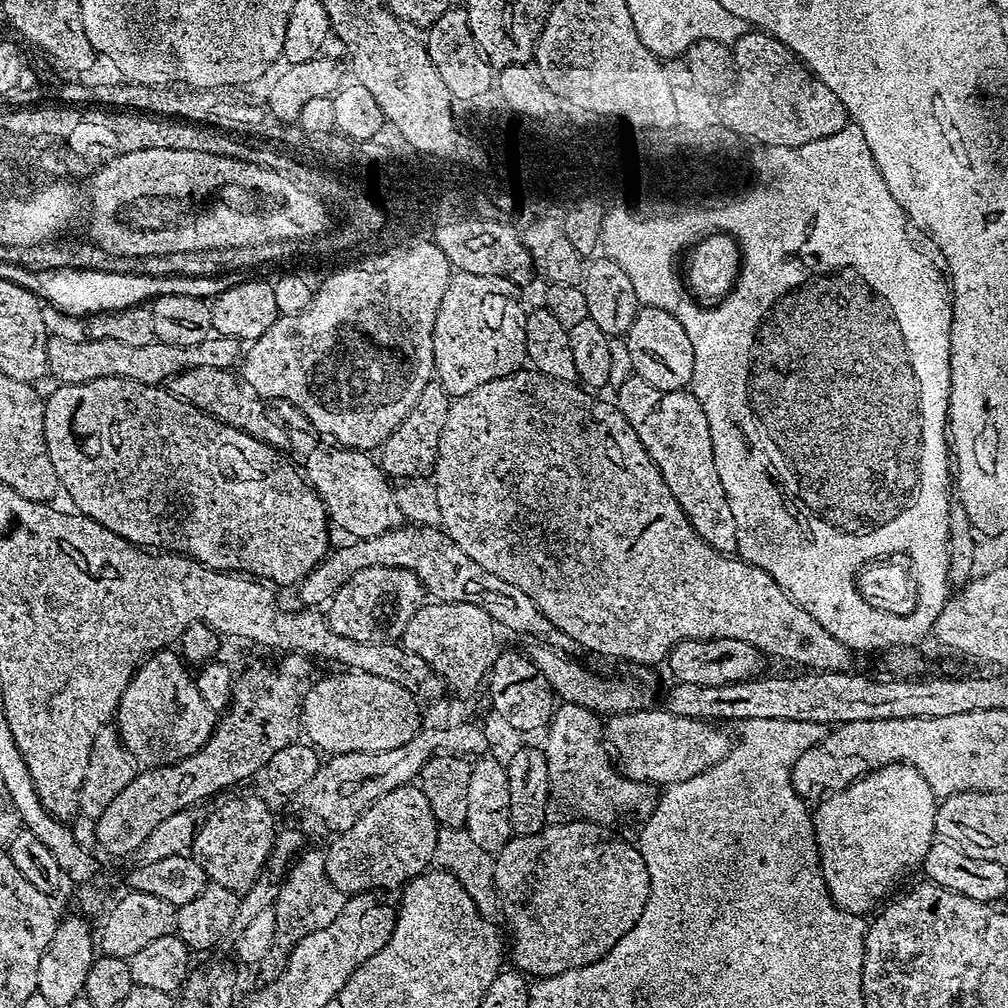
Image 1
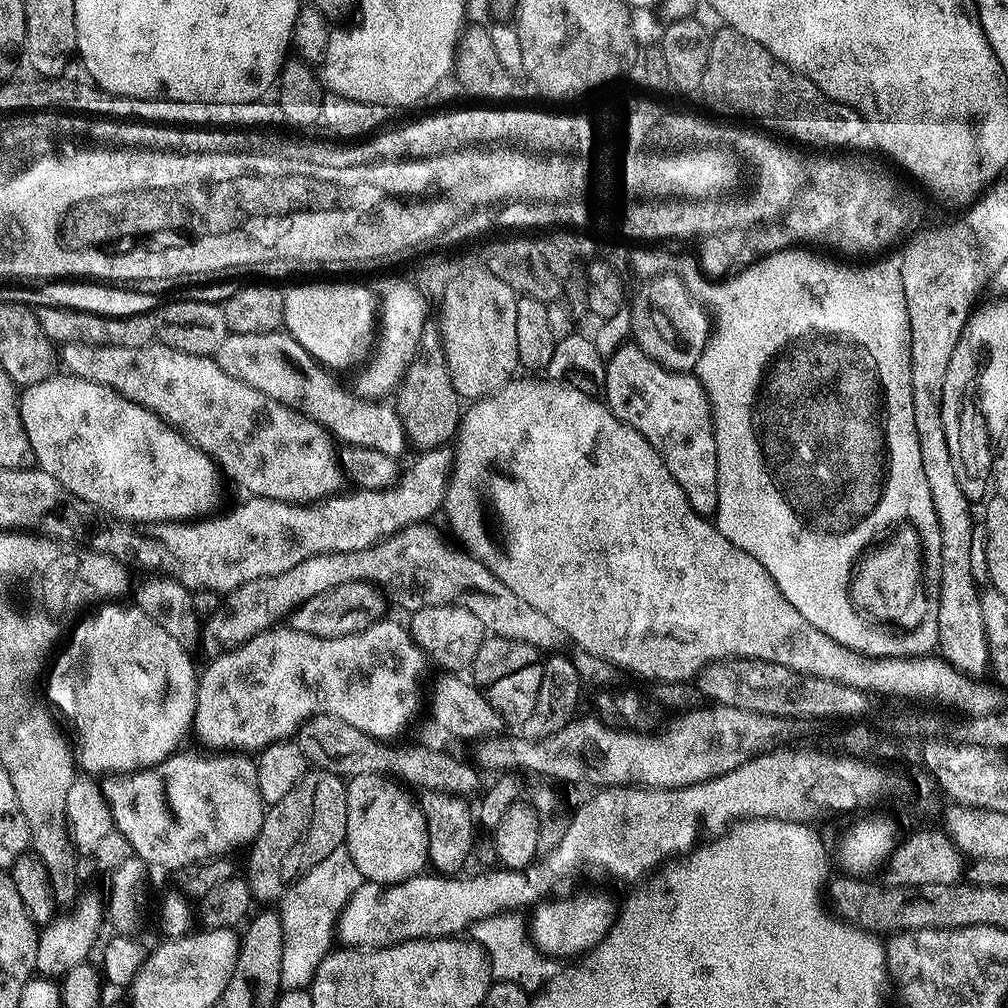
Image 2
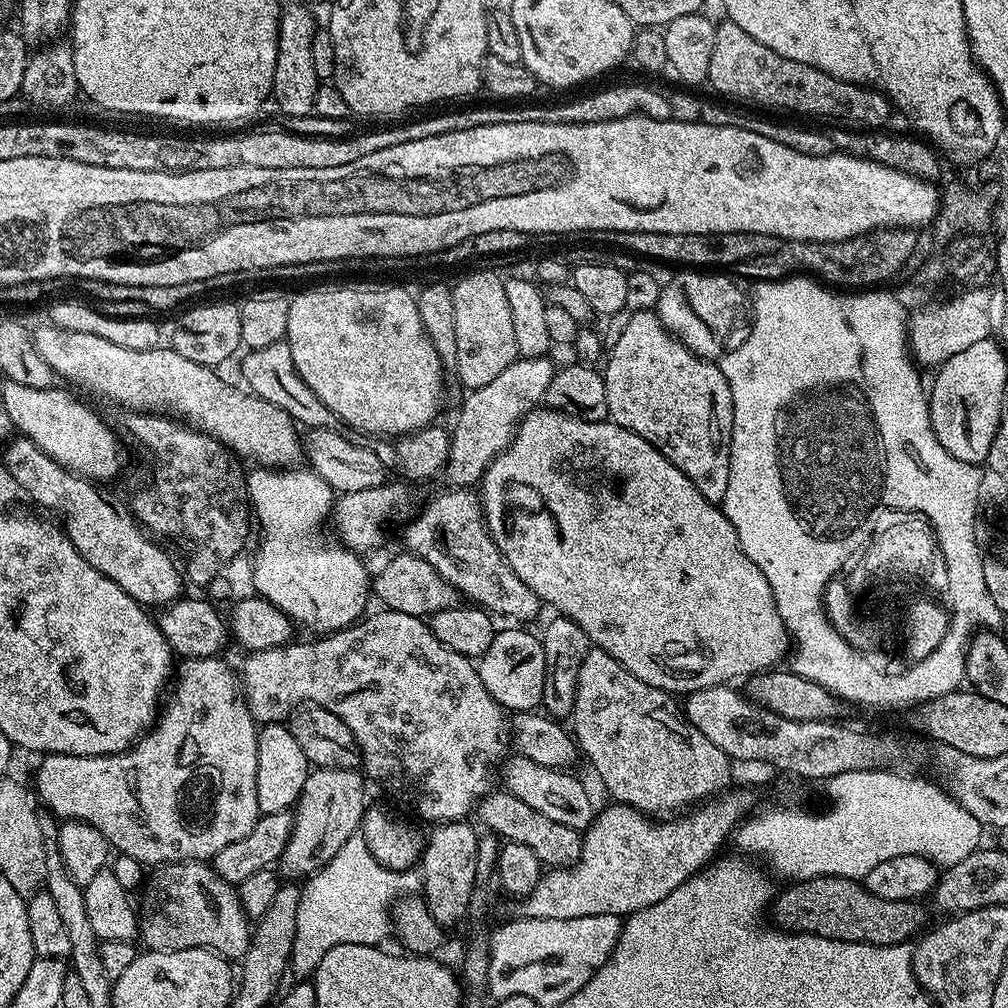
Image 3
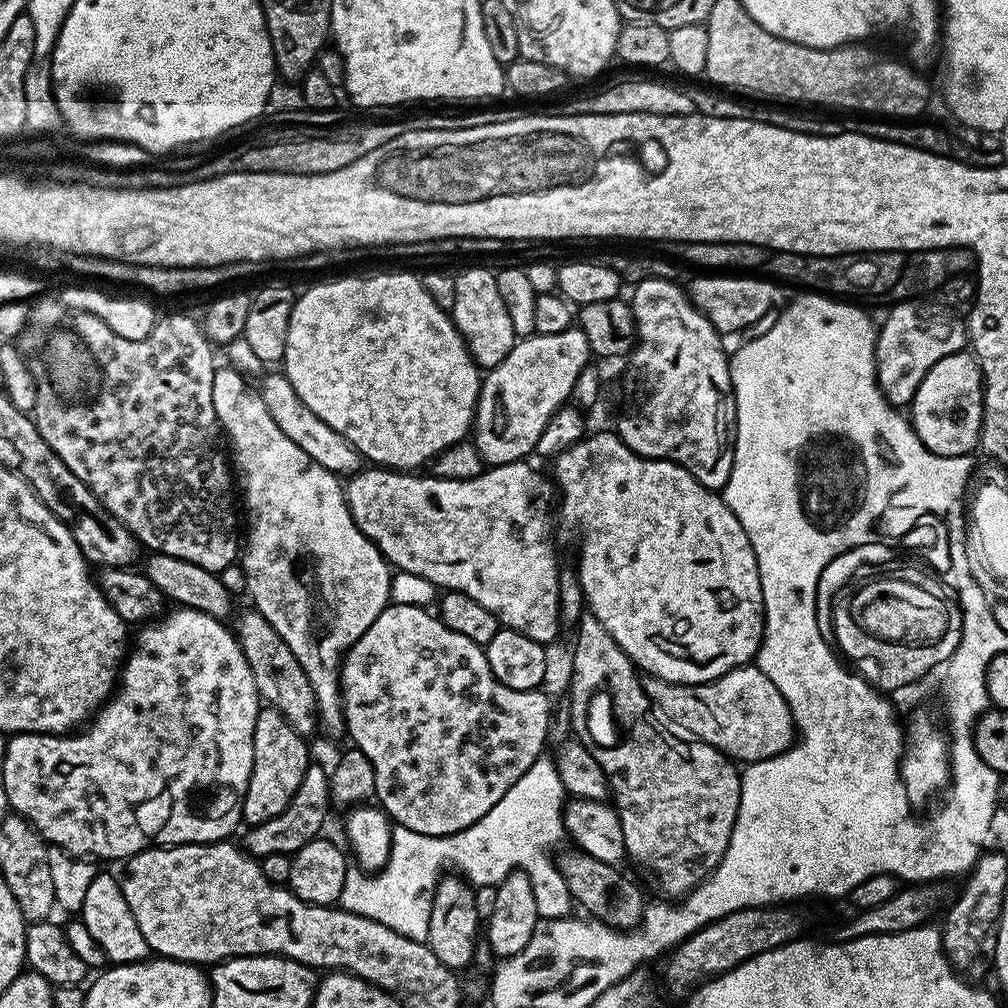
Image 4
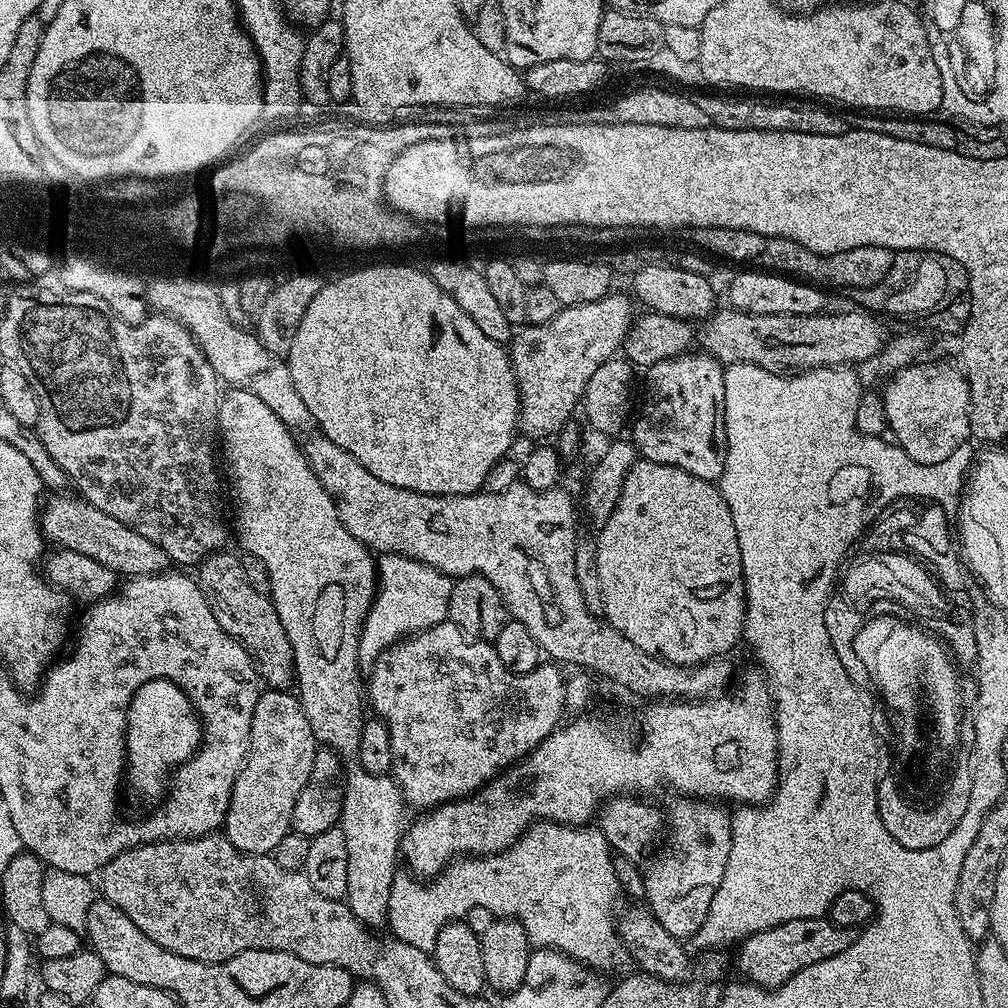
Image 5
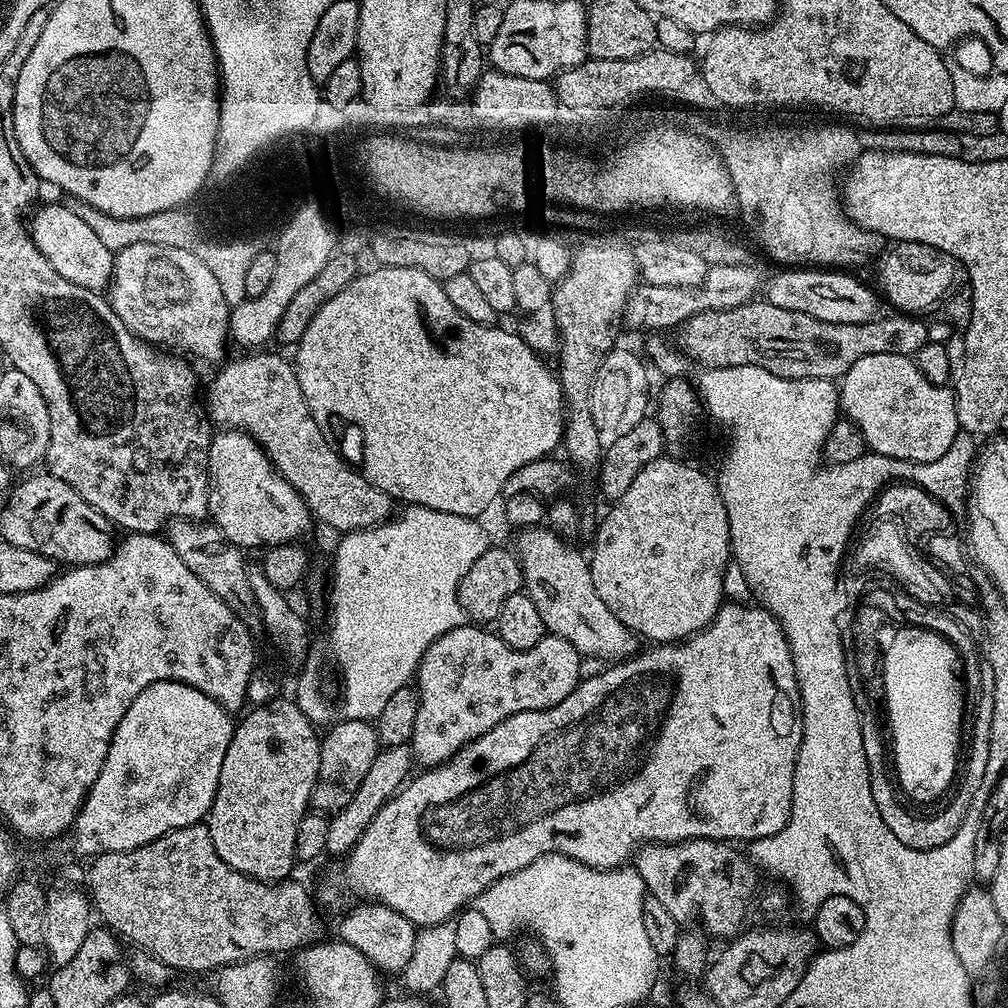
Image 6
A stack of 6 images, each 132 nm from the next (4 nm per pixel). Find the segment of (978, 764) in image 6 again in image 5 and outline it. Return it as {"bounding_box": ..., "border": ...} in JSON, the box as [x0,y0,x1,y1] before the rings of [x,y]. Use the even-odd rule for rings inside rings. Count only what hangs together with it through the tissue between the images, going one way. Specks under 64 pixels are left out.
{"bounding_box":[876,765,971,850],"border":[[[955,765],[953,773],[948,778],[940,801],[938,801],[930,816],[926,808],[920,808],[910,800],[900,800],[897,782],[888,774],[881,775],[876,797],[878,798],[879,816],[882,818],[886,830],[900,846],[908,850],[932,849],[943,839],[950,836],[951,830],[958,826],[970,802],[971,779],[969,770],[963,765]]]}

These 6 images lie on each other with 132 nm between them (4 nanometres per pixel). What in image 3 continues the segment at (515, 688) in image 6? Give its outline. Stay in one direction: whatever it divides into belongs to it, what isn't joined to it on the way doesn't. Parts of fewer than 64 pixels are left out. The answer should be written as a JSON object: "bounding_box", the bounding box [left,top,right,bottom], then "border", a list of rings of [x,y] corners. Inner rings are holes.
{"bounding_box":[238,610,510,822],"border":[[[391,610],[379,611],[373,616],[365,615],[355,624],[351,624],[349,628],[341,628],[338,632],[324,634],[319,638],[308,638],[312,640],[306,641],[305,644],[289,642],[281,644],[277,648],[248,652],[245,660],[241,662],[240,668],[238,664],[238,679],[243,698],[248,704],[253,720],[260,726],[287,721],[292,711],[305,702],[322,706],[326,710],[330,710],[330,714],[338,714],[338,718],[342,718],[342,722],[346,722],[346,726],[350,726],[350,734],[354,734],[354,738],[358,742],[363,767],[369,768],[369,772],[366,772],[369,781],[377,780],[378,783],[392,788],[393,794],[408,800],[409,806],[424,820],[447,822],[465,819],[469,815],[467,812],[471,808],[473,811],[478,802],[493,791],[492,767],[496,763],[499,765],[505,759],[504,751],[510,748],[509,713],[488,693],[486,686],[482,686],[479,667],[469,657],[458,654],[454,650],[450,650],[450,646],[438,642],[438,638],[434,638],[431,627],[421,617]]]}

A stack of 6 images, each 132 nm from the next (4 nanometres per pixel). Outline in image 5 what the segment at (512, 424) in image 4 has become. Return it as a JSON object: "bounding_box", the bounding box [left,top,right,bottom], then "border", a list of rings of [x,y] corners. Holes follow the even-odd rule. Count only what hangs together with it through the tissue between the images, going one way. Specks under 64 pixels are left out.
{"bounding_box":[510,290,634,437],"border":[[[613,290],[598,298],[598,302],[569,304],[561,307],[550,322],[525,323],[513,335],[510,355],[520,388],[518,428],[523,435],[525,432],[528,436],[555,437],[560,427],[574,416],[594,370],[621,351],[626,334],[632,329],[634,300],[628,296]]]}

